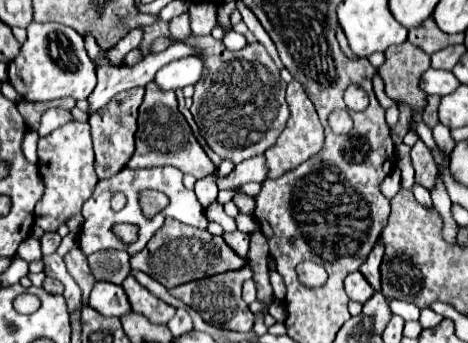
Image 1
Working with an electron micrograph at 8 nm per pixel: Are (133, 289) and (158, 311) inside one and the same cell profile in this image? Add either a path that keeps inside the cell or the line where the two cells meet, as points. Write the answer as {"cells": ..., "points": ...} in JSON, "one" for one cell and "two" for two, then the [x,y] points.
{"cells":"one","points":[[143,302]]}

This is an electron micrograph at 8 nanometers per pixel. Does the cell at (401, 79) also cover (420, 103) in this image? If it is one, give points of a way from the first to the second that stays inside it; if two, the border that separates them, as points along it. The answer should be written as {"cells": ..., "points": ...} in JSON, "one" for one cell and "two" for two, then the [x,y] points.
{"cells":"one","points":[[413,90]]}

